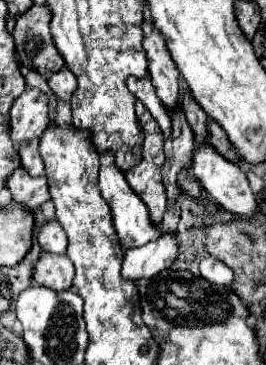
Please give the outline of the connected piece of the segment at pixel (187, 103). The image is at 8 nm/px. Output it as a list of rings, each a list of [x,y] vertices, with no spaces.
[[[187,91],[183,93],[183,99],[181,99],[181,111],[185,113],[187,117],[187,123],[191,125],[193,133],[197,135],[197,143],[207,135],[207,113],[203,111],[203,107],[193,99],[193,95]]]

